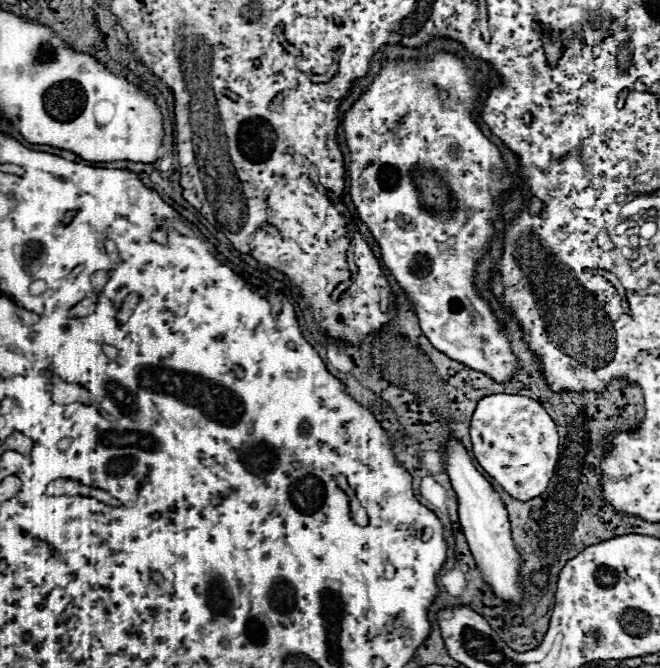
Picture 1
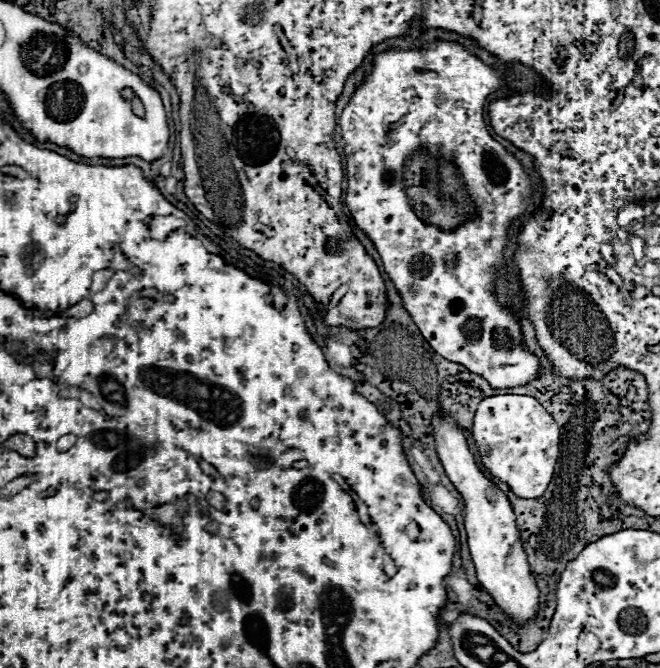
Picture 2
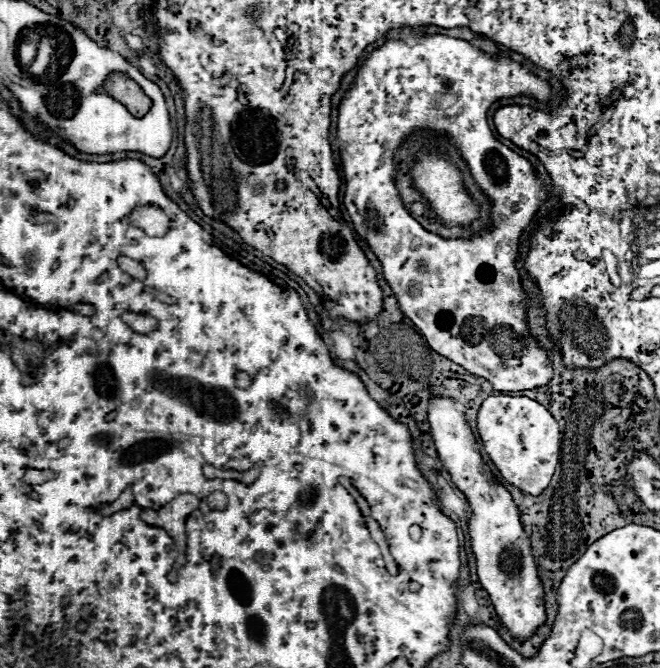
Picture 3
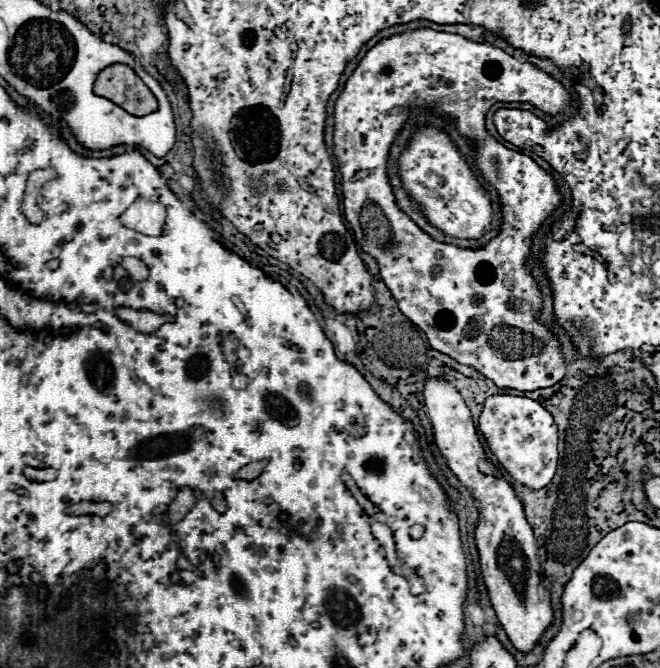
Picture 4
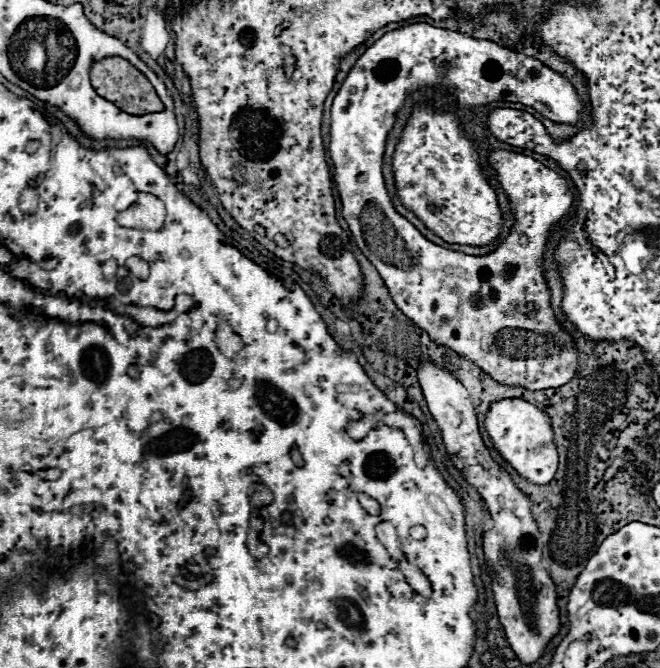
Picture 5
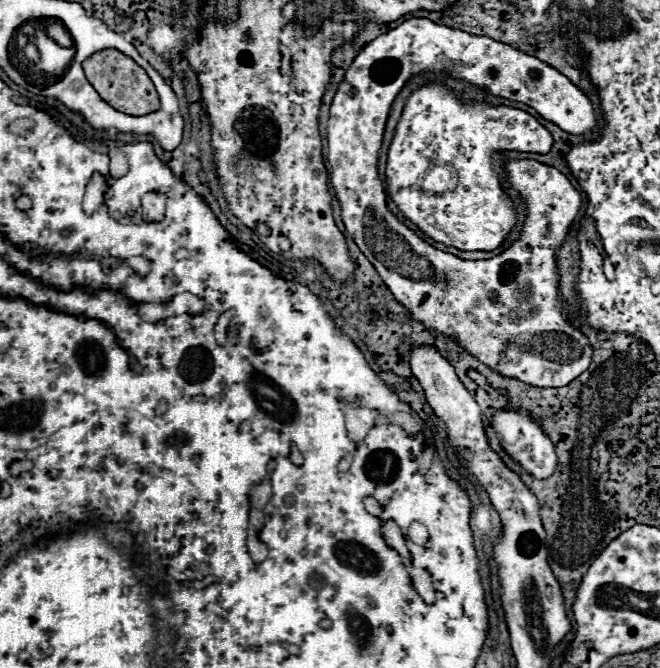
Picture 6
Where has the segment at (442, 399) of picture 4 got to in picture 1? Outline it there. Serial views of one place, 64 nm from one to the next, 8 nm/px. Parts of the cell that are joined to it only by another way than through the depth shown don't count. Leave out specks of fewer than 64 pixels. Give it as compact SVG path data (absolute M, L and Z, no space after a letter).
M448 440L444 454L446 454L446 472L458 496L460 526L470 544L474 560L482 570L482 578L490 584L496 596L500 596L506 602L520 604L524 598L524 586L518 580L520 558L518 558L518 552L514 550L508 512L504 504L500 502L500 494L494 492L490 482L476 470L470 456L466 454L466 448L458 440Z

